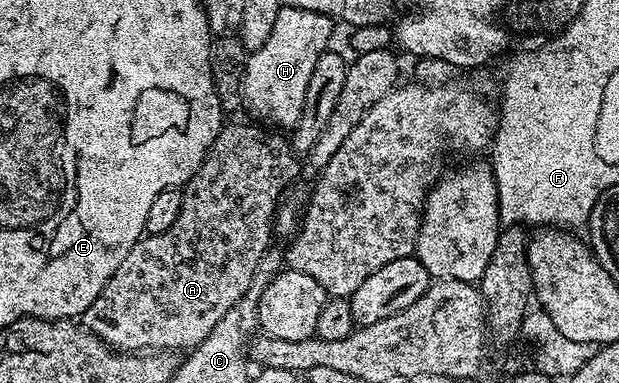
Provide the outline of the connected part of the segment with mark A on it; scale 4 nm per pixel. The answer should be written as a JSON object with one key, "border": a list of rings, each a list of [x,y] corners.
{"border":[[[241,122],[235,123],[234,126],[222,125],[219,136],[211,144],[203,164],[183,187],[179,217],[175,219],[175,224],[171,224],[171,228],[167,228],[167,232],[142,237],[141,241],[135,244],[135,248],[131,248],[131,252],[127,252],[123,264],[119,264],[119,268],[115,268],[111,280],[107,280],[107,284],[103,284],[103,292],[99,292],[99,296],[95,296],[93,303],[86,308],[83,315],[85,329],[113,347],[114,350],[122,352],[181,352],[186,348],[198,346],[211,332],[211,328],[215,328],[215,324],[219,324],[219,320],[223,320],[223,315],[234,306],[235,300],[239,300],[239,296],[243,296],[243,292],[247,292],[247,288],[251,288],[255,268],[259,268],[259,260],[271,246],[269,237],[273,234],[273,213],[277,210],[277,201],[280,200],[281,193],[292,184],[293,177],[297,174],[299,158],[292,145],[286,139],[285,142],[281,139],[284,137],[280,133],[269,128],[262,128],[257,124],[249,125],[253,126],[244,126]]]}

